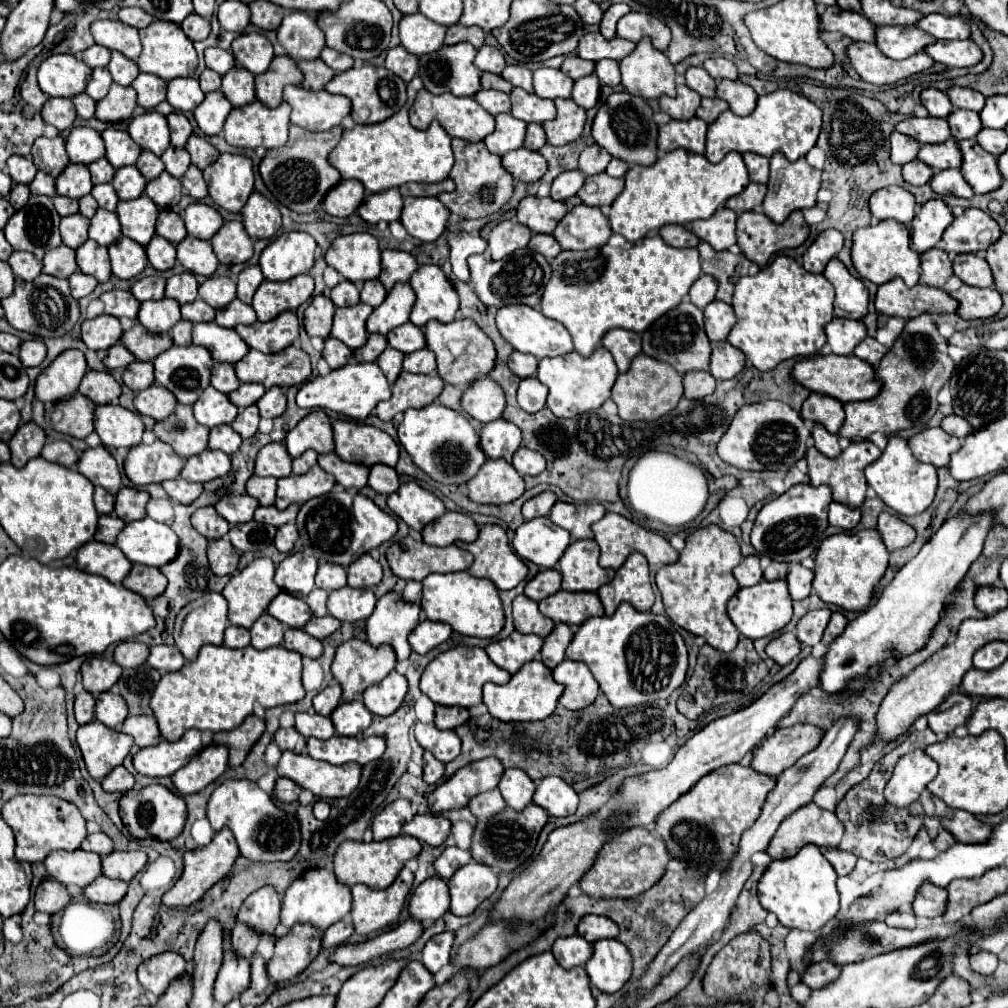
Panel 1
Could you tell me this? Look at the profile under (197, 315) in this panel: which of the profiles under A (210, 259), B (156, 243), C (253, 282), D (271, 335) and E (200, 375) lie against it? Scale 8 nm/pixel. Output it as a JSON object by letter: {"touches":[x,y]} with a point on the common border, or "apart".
{"A":"apart","B":"apart","C":"apart","D":"apart","E":"apart"}

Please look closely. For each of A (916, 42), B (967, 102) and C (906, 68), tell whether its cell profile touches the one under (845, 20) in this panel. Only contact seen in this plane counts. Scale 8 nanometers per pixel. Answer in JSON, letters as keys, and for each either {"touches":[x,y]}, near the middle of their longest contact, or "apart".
{"A":{"touches":[875,34]},"B":"apart","C":{"touches":[864,41]}}

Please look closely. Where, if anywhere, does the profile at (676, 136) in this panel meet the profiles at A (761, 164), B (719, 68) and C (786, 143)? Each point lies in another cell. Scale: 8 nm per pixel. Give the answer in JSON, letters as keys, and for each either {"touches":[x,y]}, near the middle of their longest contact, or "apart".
{"A":"apart","B":"apart","C":{"touches":[706,139]}}

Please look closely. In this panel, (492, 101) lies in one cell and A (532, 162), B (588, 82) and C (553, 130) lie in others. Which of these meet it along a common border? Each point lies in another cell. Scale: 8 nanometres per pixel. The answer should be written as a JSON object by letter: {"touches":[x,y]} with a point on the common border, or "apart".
{"A":"apart","B":"apart","C":"apart"}

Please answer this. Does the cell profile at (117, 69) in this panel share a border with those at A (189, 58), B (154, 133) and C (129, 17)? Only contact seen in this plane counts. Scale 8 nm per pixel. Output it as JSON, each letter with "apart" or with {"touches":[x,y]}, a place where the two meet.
{"A":{"touches":[138,67]},"B":"apart","C":"apart"}

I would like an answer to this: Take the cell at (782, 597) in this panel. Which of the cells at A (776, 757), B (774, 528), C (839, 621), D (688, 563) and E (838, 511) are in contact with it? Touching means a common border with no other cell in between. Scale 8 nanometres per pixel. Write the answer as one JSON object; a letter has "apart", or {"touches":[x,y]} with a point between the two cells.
{"A":"apart","B":"apart","C":"apart","D":{"touches":[728,615]},"E":"apart"}

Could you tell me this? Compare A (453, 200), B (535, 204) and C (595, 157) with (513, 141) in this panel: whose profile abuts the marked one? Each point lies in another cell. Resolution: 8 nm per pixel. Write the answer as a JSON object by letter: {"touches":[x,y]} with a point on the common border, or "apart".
{"A":{"touches":[489,150]},"B":"apart","C":"apart"}

